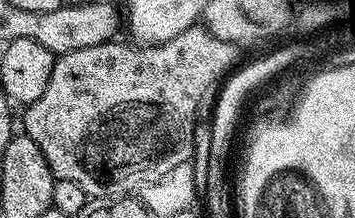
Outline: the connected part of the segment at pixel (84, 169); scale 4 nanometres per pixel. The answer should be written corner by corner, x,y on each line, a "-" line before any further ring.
202,25
184,29
184,33
172,37
172,41
154,47
118,42
88,45
88,49
57,56
52,77
48,77
48,89
25,108
26,116
20,119
21,126
22,123
26,126
23,127
25,134
40,145
40,153
44,153
55,179
80,185
87,197
98,201
121,196
126,183
165,155
178,155
174,156
177,162
190,163
198,106
209,93
210,86
221,84
227,72
239,62
237,46
220,41

